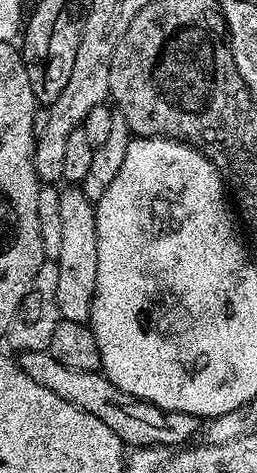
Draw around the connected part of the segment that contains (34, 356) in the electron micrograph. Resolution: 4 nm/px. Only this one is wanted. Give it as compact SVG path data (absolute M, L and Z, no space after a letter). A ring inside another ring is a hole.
M26 351L25 353L21 353L18 357L18 364L22 371L26 371L26 375L30 375L30 379L34 379L34 383L38 383L42 387L54 391L54 395L58 395L58 399L66 399L66 403L76 405L82 411L94 415L94 419L102 419L102 423L106 423L106 427L110 427L110 431L114 431L114 435L118 435L118 439L123 441L125 446L139 447L141 449L169 447L168 445L180 445L176 447L184 447L189 443L195 442L192 440L199 433L201 436L201 418L195 417L192 413L159 409L156 405L152 405L148 401L140 401L136 397L122 392L118 387L114 387L110 383L110 379L104 376L103 372L97 371L91 373L90 371L78 371L74 367L66 367L62 363L58 363L58 359L54 359L52 354L47 351Z

